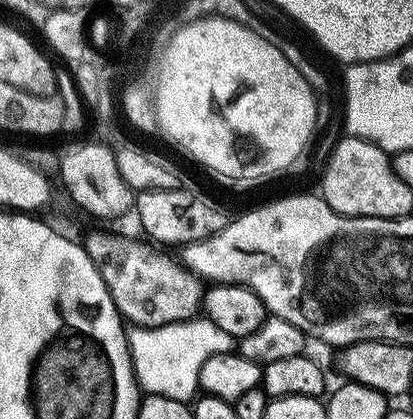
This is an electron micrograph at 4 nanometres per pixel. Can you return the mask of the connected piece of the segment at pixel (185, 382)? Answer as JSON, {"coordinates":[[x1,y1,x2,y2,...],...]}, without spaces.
{"coordinates":[[197,321,172,322,166,326,133,326,128,331,127,351,132,374,145,394,189,402,198,393,199,370,203,368,203,362,230,349,230,334,220,330,214,322]]}

